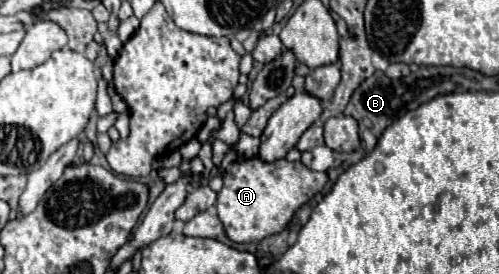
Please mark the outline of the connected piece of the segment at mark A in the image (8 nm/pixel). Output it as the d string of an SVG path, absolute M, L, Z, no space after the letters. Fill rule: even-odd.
M260 156L238 158L230 164L222 192L218 194L218 218L232 242L258 242L266 236L282 232L294 212L318 194L326 180L326 172L310 170L302 162L288 162L286 158L264 162Z

